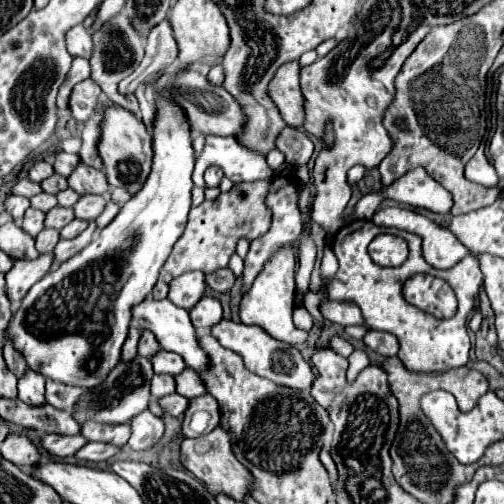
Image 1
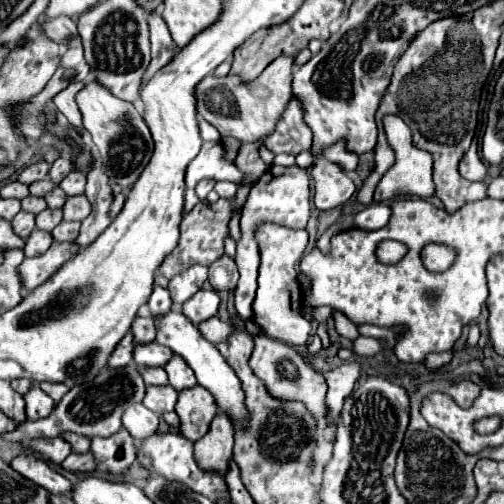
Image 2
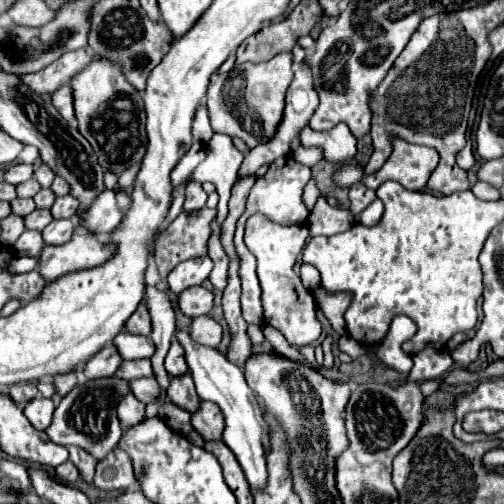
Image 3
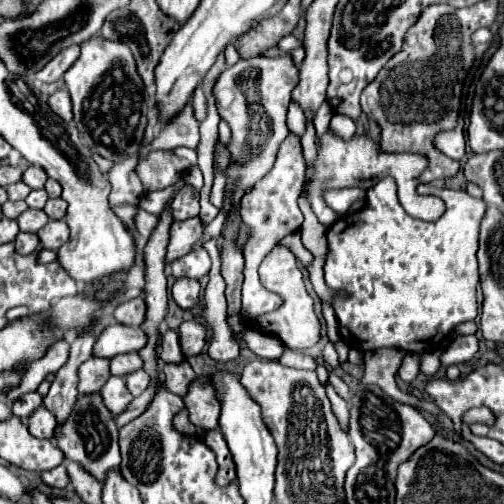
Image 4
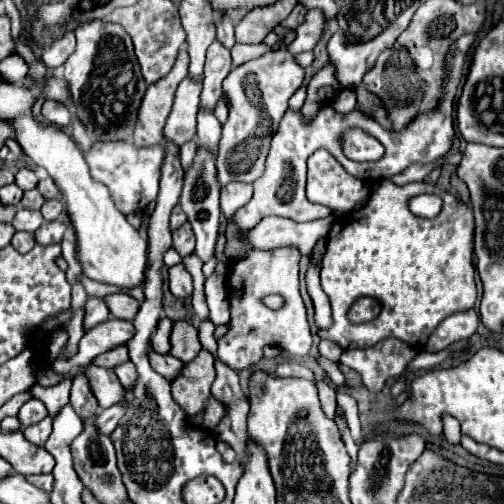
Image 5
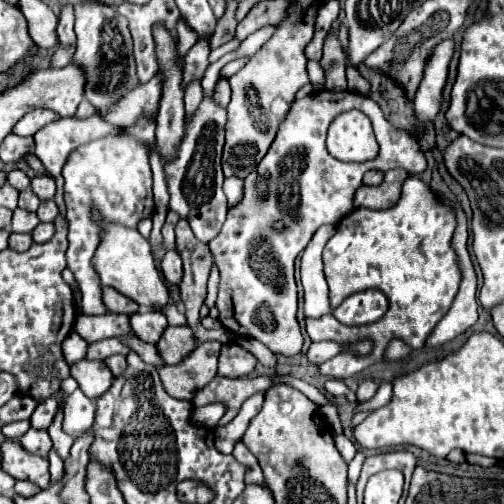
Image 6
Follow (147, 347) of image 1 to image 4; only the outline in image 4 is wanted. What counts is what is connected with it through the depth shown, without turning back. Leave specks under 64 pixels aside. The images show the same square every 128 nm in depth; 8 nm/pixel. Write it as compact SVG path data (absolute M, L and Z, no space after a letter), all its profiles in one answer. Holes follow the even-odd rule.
M134 298L128 302L122 302L114 310L114 318L118 324L126 326L142 326L146 318L146 302L144 298Z

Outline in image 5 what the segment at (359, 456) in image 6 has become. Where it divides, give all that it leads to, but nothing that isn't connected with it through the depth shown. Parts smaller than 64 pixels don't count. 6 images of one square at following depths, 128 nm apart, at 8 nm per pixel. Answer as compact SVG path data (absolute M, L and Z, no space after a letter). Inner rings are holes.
M337 392L336 401L337 404L343 408L348 427L350 429L353 440L356 445L360 447L363 443L362 440L362 427L359 419L358 405L356 400L343 392Z

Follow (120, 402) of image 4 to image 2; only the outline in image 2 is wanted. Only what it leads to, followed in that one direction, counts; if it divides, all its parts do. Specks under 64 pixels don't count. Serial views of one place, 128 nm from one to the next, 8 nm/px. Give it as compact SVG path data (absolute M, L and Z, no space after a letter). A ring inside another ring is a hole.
M144 404L130 406L122 416L122 424L124 424L124 428L128 428L128 432L132 434L134 440L144 440L144 438L156 434L158 422L160 422L160 418L154 412L150 412Z

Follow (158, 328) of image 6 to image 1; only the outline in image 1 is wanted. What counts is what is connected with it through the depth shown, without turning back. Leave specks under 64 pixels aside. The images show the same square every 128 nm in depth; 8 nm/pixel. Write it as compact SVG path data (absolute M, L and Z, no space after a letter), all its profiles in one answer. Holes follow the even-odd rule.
M186 368L180 376L176 376L176 392L186 396L188 400L192 400L192 398L198 398L198 396L206 394L206 386L194 370Z

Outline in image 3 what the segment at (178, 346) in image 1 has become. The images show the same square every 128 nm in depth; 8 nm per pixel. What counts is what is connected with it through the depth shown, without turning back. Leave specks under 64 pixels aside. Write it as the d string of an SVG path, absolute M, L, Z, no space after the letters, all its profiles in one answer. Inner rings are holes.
M176 330L174 340L180 342L184 348L184 356L188 362L188 368L192 372L198 396L202 400L210 400L220 406L226 418L226 428L224 428L224 444L236 454L236 460L240 462L246 480L252 490L264 488L264 480L268 476L266 472L266 452L270 448L270 438L268 438L268 424L262 418L262 408L250 390L250 386L244 380L244 372L236 368L236 364L228 362L224 354L220 354L216 348L202 346L190 338L188 332Z

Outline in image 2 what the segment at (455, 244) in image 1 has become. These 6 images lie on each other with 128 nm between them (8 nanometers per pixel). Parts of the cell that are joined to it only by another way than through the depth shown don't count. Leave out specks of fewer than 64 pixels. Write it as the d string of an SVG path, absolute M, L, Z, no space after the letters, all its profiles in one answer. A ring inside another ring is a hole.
M370 204L368 208L360 210L354 218L354 224L366 230L378 230L390 222L392 210L386 204ZM426 244L422 250L424 266L432 272L444 272L450 268L456 257L455 250L448 248L446 244Z

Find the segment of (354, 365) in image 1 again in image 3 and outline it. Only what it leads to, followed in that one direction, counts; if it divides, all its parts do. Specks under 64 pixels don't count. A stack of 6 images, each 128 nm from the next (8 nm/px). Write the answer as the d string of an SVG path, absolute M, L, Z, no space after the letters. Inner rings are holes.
M265 325L263 327L263 334L265 339L271 343L273 349L277 353L291 360L298 360L306 363L306 360L299 353L299 350L294 346L291 347L284 336L278 330L270 325Z

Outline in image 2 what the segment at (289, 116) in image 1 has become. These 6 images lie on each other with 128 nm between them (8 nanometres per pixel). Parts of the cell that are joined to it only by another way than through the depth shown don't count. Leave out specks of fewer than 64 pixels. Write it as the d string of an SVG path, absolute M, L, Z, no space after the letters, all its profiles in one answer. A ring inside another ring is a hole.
M280 56L252 84L244 84L238 76L206 76L196 86L196 110L220 132L220 136L232 136L240 142L256 142L272 134L292 100L292 66L294 58Z

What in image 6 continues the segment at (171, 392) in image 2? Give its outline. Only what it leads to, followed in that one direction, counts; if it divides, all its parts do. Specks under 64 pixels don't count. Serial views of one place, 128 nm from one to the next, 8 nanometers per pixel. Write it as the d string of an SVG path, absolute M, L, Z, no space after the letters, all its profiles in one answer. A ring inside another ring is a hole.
M122 354L110 356L110 358L106 360L106 364L108 364L108 368L112 370L114 376L120 376L120 374L126 370L126 356L122 356Z

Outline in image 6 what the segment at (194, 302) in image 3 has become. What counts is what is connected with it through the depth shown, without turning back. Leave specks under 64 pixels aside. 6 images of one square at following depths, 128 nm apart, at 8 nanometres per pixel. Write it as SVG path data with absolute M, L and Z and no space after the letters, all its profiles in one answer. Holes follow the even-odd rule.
M176 250L166 252L166 256L162 258L162 272L164 272L164 278L166 278L170 284L180 284L184 272L182 272L180 254L178 254Z

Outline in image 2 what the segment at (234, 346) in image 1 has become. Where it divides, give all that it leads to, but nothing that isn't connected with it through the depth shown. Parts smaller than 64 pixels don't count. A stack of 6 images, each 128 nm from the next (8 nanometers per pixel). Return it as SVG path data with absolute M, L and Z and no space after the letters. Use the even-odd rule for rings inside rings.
M214 316L214 318L206 320L206 322L202 322L198 328L200 328L202 336L212 344L226 341L228 336L234 332L234 326L222 322L218 316ZM256 334L252 336L254 340L254 350L250 354L250 368L254 370L254 374L266 384L266 388L272 392L272 396L280 398L280 400L300 400L306 404L306 408L316 416L318 422L326 422L326 380L322 374L314 372L304 358L298 354L296 348L268 338L264 334Z

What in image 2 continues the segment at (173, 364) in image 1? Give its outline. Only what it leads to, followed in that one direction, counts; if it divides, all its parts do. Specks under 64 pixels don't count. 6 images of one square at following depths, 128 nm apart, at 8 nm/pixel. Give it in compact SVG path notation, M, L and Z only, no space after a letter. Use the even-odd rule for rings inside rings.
M158 342L152 344L136 344L134 362L140 366L164 366L174 356L170 348L164 348Z

